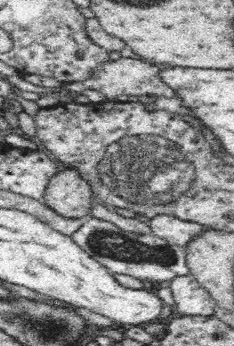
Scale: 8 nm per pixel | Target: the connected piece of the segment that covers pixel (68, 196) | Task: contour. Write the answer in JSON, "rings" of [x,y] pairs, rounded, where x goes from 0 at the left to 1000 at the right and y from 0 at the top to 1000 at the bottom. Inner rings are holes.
{"rings":[[[265,486],[205,526],[179,581],[282,633],[380,627],[402,578],[380,529],[321,488]]]}

